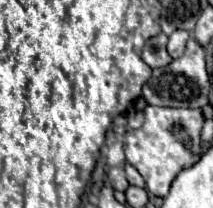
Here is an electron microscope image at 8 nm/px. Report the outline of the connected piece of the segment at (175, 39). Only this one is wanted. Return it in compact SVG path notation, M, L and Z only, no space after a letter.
M176 30L168 36L168 54L172 58L180 58L184 54L184 48L186 48L186 42L190 38L190 32L186 30Z

